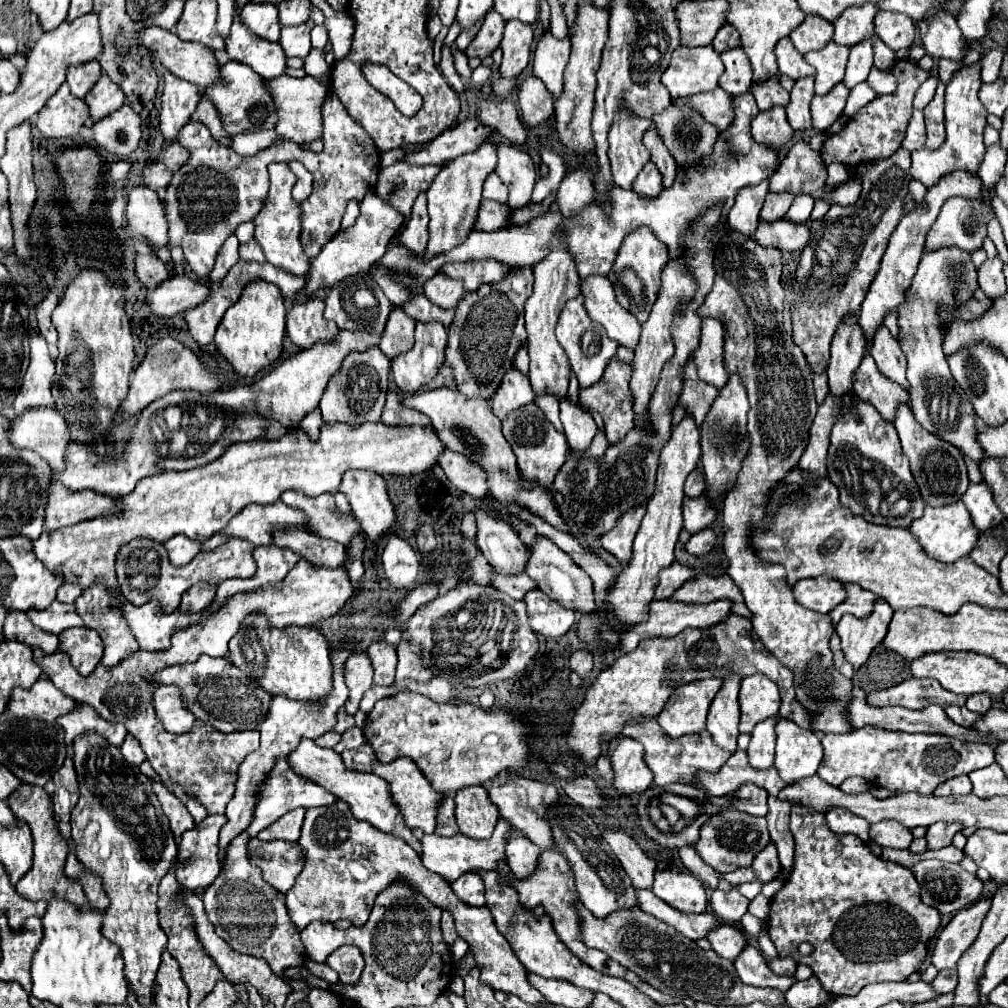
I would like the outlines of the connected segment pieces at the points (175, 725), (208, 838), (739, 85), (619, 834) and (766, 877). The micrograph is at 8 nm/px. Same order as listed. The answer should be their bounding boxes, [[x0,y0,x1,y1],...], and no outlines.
[[153,685,195,733],[175,815,227,893],[719,47,753,95],[603,829,655,889],[753,841,779,881]]

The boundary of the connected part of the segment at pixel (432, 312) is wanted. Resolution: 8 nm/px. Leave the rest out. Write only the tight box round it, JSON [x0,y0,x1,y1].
[401,293,455,327]

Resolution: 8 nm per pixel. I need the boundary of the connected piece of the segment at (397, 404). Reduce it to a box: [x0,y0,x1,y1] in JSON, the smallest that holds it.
[381,391,431,425]

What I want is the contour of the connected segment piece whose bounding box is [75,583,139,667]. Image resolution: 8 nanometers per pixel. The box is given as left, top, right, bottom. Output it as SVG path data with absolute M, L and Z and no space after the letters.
M97 583L97 585L89 587L89 589L83 589L83 593L81 593L81 597L77 599L75 607L77 607L77 615L81 613L81 619L83 619L85 627L91 627L91 629L95 629L95 631L101 635L101 641L103 641L103 645L105 645L105 653L103 653L101 663L103 663L105 667L117 665L117 663L119 663L121 659L125 659L129 653L133 653L133 651L139 649L135 637L133 637L133 633L129 631L125 619L121 617L121 603L119 603L119 599L113 595L113 591L105 589L101 583Z

